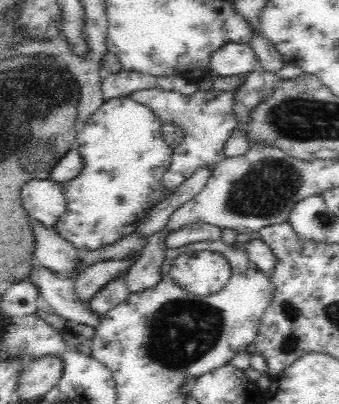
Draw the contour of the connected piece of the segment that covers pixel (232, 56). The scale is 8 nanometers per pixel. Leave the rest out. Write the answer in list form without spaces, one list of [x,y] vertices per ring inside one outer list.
[[[229,42],[212,53],[208,73],[218,76],[247,75],[258,62],[249,43]]]

